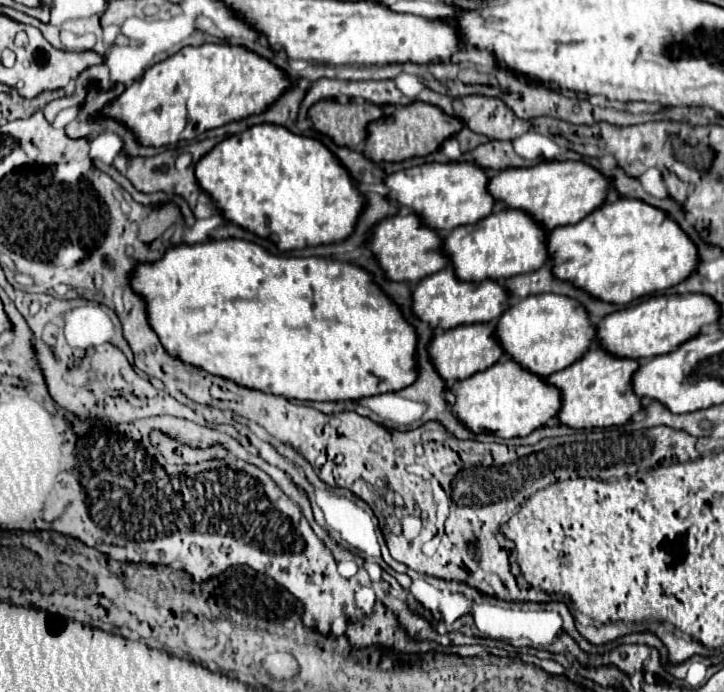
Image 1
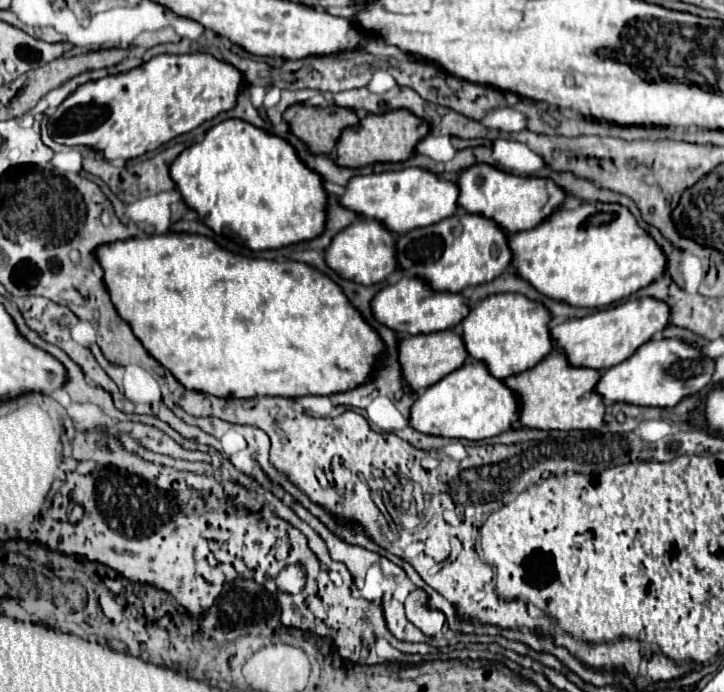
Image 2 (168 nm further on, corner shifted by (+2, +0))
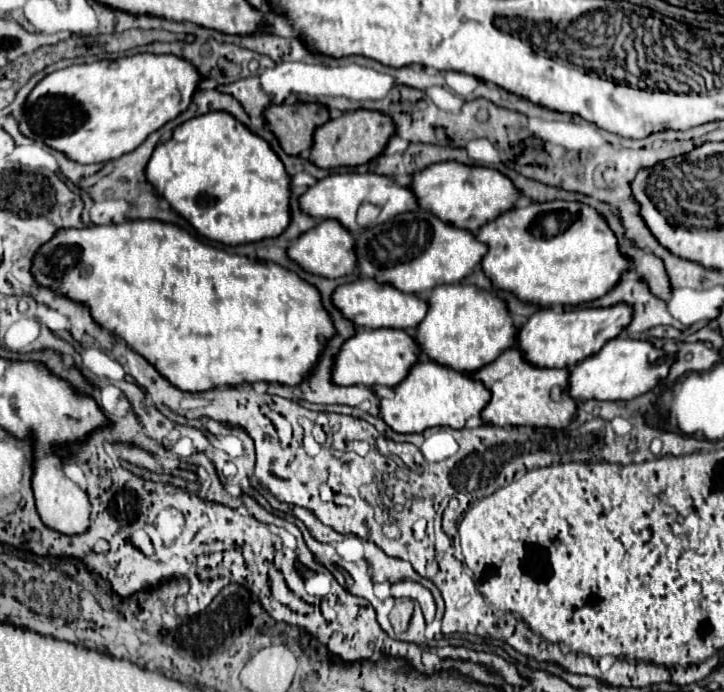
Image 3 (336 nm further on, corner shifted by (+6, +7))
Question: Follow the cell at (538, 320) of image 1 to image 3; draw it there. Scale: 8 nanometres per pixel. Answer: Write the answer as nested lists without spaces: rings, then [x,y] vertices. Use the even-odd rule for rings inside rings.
[[[441,284],[427,296],[427,316],[417,324],[413,340],[419,352],[429,360],[453,368],[457,372],[475,372],[493,362],[503,350],[515,346],[517,328],[507,314],[505,304],[477,288],[467,284]]]

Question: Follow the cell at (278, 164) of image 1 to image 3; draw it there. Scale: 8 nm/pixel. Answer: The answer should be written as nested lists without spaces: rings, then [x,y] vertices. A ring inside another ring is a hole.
[[[207,112],[179,124],[167,142],[155,146],[147,166],[145,178],[157,194],[169,202],[171,210],[185,218],[201,236],[229,246],[257,242],[279,236],[289,224],[289,178],[281,160],[269,144],[251,134],[239,120],[227,112]]]

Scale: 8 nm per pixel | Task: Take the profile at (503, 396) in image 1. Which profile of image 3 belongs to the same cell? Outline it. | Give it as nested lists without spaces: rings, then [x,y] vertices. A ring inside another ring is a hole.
[[[421,358],[411,366],[411,372],[393,386],[391,398],[379,398],[379,418],[399,434],[415,434],[433,426],[463,428],[469,418],[479,416],[489,398],[491,392],[477,380],[471,380],[469,374]]]

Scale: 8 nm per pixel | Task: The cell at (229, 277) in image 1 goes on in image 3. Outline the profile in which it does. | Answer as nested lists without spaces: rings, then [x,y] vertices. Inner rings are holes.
[[[125,220],[121,224],[107,224],[107,226],[93,224],[93,226],[85,226],[85,228],[59,228],[55,232],[55,236],[51,236],[51,240],[47,240],[47,244],[43,244],[43,248],[39,248],[39,252],[35,252],[33,264],[31,264],[31,274],[35,276],[35,282],[39,286],[51,288],[55,294],[67,296],[69,300],[83,304],[91,312],[91,318],[101,328],[105,328],[113,336],[121,338],[129,348],[139,352],[171,384],[175,384],[181,390],[189,390],[189,392],[203,392],[203,390],[211,390],[217,386],[237,386],[237,384],[245,384],[245,382],[277,382],[277,384],[295,386],[317,364],[317,358],[319,358],[325,342],[335,334],[333,322],[321,306],[317,288],[303,282],[295,272],[285,270],[273,262],[249,260],[247,256],[237,256],[237,254],[229,254],[225,250],[213,248],[213,246],[203,244],[197,238],[193,238],[187,230],[173,226],[173,224],[159,222],[159,220]]]

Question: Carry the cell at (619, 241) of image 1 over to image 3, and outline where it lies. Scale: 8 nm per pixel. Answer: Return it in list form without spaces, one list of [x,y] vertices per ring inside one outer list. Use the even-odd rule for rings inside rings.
[[[543,202],[525,208],[513,208],[499,214],[475,232],[475,238],[487,244],[487,254],[481,260],[485,276],[495,288],[515,294],[525,304],[535,306],[577,306],[601,298],[615,288],[619,276],[627,270],[629,262],[617,250],[617,238],[597,210],[579,202]]]

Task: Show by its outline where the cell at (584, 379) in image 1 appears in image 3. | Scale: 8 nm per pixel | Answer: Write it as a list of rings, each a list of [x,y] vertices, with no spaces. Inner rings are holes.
[[[507,348],[499,360],[487,364],[487,368],[479,368],[479,372],[471,372],[473,380],[479,380],[489,392],[491,400],[481,412],[481,420],[493,426],[537,426],[537,428],[563,428],[567,426],[577,410],[573,398],[561,398],[559,402],[551,400],[551,388],[565,386],[567,370],[549,370],[535,368],[525,362],[523,354],[517,348]]]

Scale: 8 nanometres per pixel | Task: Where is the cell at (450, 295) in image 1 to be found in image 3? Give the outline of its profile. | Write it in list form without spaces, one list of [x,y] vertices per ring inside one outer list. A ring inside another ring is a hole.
[[[359,278],[337,286],[331,294],[333,306],[359,328],[399,328],[413,330],[427,314],[427,302],[423,298],[403,294],[389,284],[379,284],[373,278]]]

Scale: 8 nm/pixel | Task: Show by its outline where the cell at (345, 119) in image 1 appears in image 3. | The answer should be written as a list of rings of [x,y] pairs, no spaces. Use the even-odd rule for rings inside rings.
[[[273,104],[263,112],[269,130],[277,136],[279,146],[289,156],[303,154],[313,144],[313,132],[329,120],[327,108],[321,104]]]

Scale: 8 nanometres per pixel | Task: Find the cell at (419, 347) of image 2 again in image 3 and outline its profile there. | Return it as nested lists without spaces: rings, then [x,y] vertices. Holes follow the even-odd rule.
[[[377,328],[377,330],[359,330],[355,336],[343,342],[339,354],[335,356],[335,364],[331,370],[331,382],[337,386],[395,386],[399,384],[409,368],[419,360],[419,348],[413,338],[403,330]]]

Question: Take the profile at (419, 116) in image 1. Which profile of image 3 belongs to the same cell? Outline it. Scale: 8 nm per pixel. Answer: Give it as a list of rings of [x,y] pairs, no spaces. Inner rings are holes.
[[[355,110],[345,112],[343,116],[329,120],[321,128],[315,130],[313,146],[309,154],[309,162],[313,162],[317,168],[329,170],[329,168],[341,168],[341,166],[359,166],[367,164],[371,158],[379,156],[387,144],[387,140],[395,134],[395,124],[389,116],[381,112],[371,110]]]

